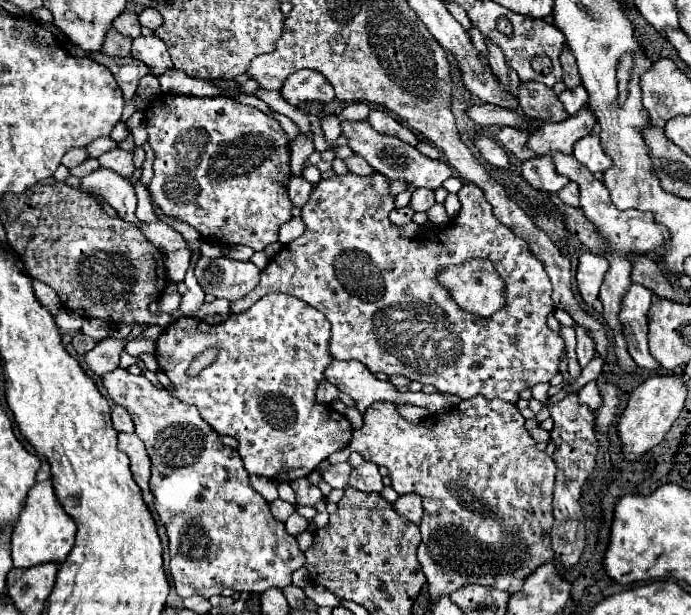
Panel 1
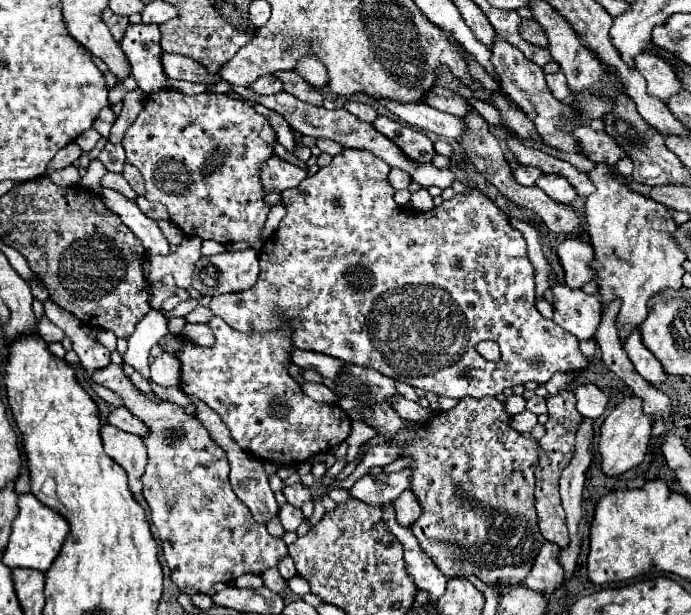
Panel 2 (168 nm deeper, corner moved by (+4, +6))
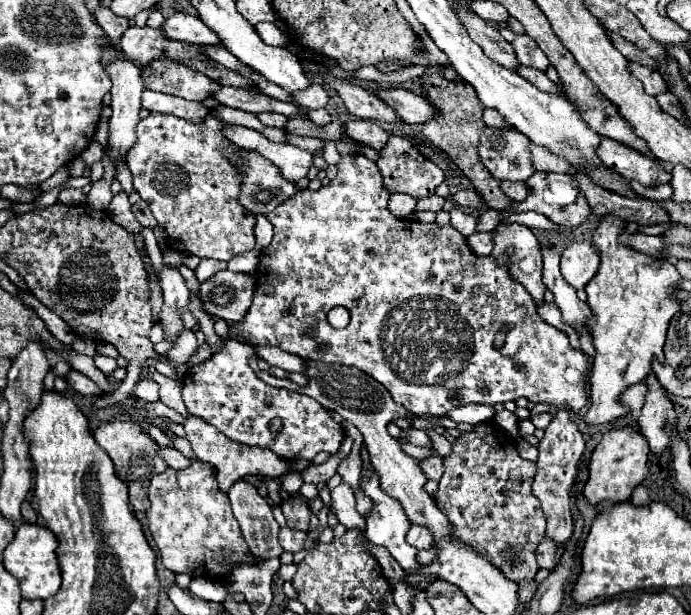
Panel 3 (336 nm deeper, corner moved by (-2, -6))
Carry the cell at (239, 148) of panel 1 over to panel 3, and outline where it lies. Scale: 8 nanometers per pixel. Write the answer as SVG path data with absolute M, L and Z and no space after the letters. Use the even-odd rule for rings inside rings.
M151 112L145 120L137 124L139 142L129 150L127 166L133 174L135 192L147 202L155 220L161 226L165 226L167 244L173 250L193 254L199 258L229 262L231 258L255 248L255 236L253 236L255 216L237 202L241 190L241 174L237 174L235 166L223 156L223 150L233 146L223 136L225 128L227 124L213 118L211 114L201 124L191 124L173 114Z

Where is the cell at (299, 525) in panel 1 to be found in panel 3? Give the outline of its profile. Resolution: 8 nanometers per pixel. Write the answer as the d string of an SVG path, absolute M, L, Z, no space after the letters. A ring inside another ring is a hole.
M281 528L279 530L279 544L283 546L285 552L299 552L303 548L303 542L307 538L307 532L299 532L299 530L291 530L291 528Z

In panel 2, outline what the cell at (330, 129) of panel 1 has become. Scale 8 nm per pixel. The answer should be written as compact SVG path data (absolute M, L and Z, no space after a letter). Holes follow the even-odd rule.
M291 70L291 72L279 72L279 74L275 74L275 76L283 80L285 90L287 90L289 94L297 96L297 98L303 100L303 102L309 102L309 104L315 104L315 106L323 106L323 100L325 100L325 98L323 98L315 88L311 88L307 82L303 82L293 70Z

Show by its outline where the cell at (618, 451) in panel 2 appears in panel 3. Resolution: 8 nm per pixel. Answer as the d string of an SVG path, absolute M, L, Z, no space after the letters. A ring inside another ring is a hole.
M629 426L615 428L603 434L597 448L591 452L589 458L589 480L583 488L583 496L589 504L599 504L603 500L611 502L627 502L631 498L631 492L647 478L647 458L649 458L649 444L645 438L641 438L639 430L633 430Z

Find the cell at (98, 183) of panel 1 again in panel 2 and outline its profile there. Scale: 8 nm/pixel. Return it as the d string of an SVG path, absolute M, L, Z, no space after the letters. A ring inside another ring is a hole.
M105 188L105 196L101 196L101 200L143 242L147 254L169 254L169 242L159 230L157 222L145 216L135 202L113 188Z

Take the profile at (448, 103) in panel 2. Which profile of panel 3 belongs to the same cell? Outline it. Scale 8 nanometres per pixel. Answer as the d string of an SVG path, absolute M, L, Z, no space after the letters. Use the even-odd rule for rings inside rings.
M379 88L375 90L375 96L385 104L391 104L391 108L397 112L397 118L401 118L405 124L425 124L425 120L431 120L435 112L435 108L423 96L403 88Z

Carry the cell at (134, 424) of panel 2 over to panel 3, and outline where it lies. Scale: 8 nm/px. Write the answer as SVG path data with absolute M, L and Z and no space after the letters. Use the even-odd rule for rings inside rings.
M161 446L161 448L159 448L159 454L163 454L163 460L167 460L167 464L169 464L173 470L183 470L183 468L187 468L187 466L191 464L179 450L173 450L173 448Z

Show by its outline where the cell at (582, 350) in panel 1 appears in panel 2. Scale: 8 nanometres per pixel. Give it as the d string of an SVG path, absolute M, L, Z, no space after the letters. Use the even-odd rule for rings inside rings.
M565 284L553 288L553 320L575 334L579 342L591 340L601 320L601 302L599 296L587 296L583 290L571 290Z

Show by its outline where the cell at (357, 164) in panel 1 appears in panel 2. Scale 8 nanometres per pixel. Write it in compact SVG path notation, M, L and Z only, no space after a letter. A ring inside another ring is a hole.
M329 138L317 140L317 146L321 148L321 152L327 152L327 154L331 154L331 156L337 156L339 152L343 152L343 150L345 150L345 148L343 148L339 142L335 142L335 140L329 140Z

